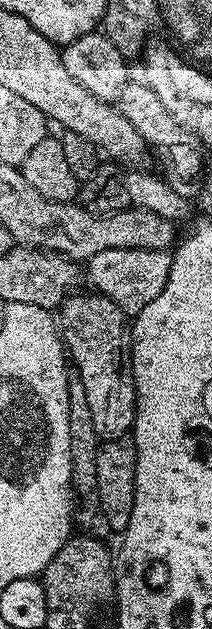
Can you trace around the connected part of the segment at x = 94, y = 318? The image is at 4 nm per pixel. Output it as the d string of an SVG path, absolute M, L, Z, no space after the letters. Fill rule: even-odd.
M99 294L80 295L70 295L60 303L58 328L71 363L72 360L76 363L75 375L86 386L86 402L90 402L90 418L96 435L101 441L113 440L129 435L136 422L136 387L132 381L126 314L110 298Z

